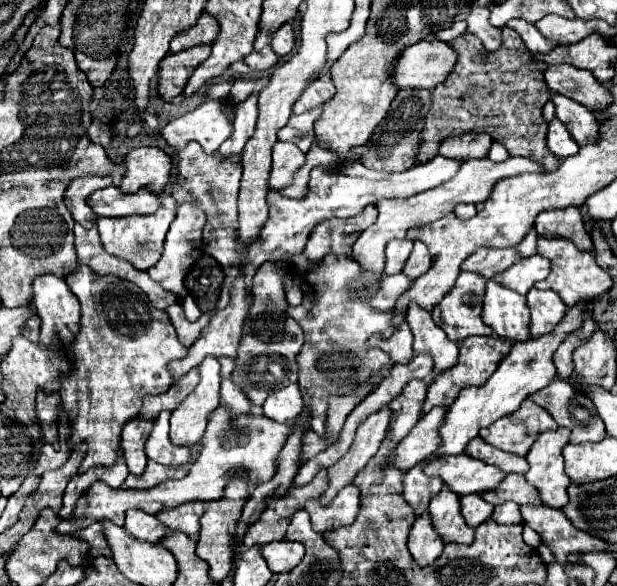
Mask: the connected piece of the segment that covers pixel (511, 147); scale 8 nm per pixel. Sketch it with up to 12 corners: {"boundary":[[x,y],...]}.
{"boundary":[[515,30],[485,56],[469,32],[431,90],[415,154],[487,132],[511,156],[559,160],[541,112],[547,64]]}

